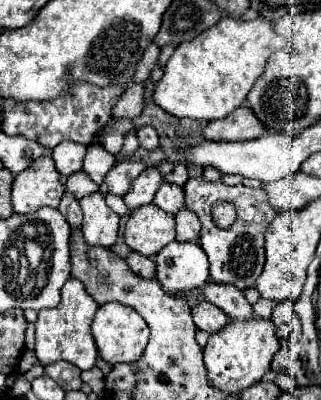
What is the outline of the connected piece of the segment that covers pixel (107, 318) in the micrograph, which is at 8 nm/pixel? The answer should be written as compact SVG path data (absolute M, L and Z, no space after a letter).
M118 302L102 304L92 322L92 338L96 342L98 356L108 366L114 366L120 362L138 362L148 344L148 336L150 336L150 328L148 328L146 320L130 306L120 306Z

